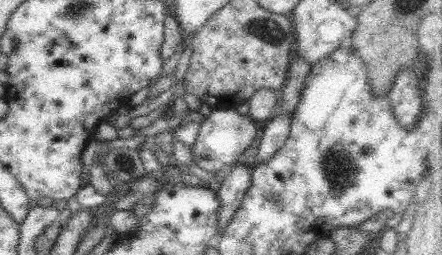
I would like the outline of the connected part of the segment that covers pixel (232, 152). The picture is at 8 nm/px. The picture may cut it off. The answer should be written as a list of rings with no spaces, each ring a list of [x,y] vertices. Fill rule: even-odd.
[[[236,109],[212,110],[200,124],[195,145],[191,148],[193,165],[203,168],[209,174],[215,171],[225,174],[245,150],[251,147],[256,135],[256,122],[253,122],[250,117],[239,114]]]

